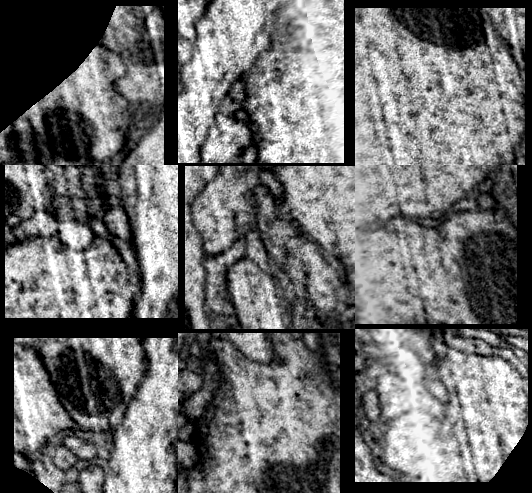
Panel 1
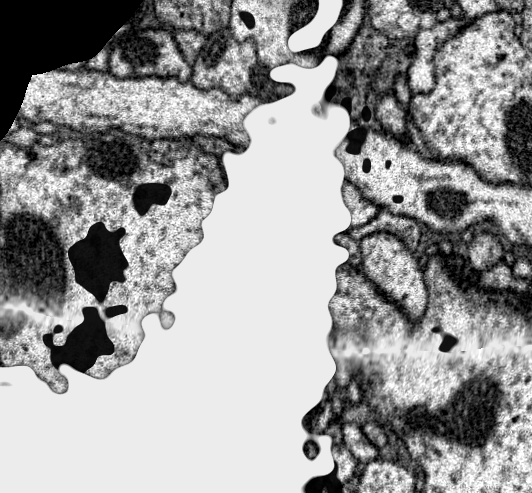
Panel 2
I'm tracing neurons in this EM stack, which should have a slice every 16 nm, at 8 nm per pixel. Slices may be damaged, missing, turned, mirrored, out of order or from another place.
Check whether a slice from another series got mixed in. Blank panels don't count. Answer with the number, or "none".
none

